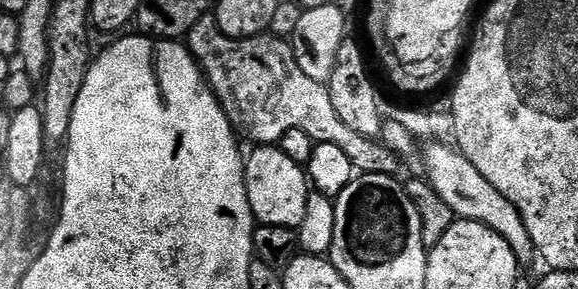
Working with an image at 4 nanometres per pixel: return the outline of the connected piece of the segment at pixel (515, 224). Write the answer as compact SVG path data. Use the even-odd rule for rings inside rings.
M436 140L430 143L423 150L427 181L433 185L435 192L439 192L439 196L443 196L453 215L467 222L481 222L503 236L503 240L511 244L511 252L515 252L518 263L525 264L535 258L533 241L527 232L527 224L523 224L523 216L519 216L519 208L515 208L515 204L511 204L499 188L483 180L483 176L479 176L479 168L475 168L475 164L471 164L471 160L467 160L460 150Z

